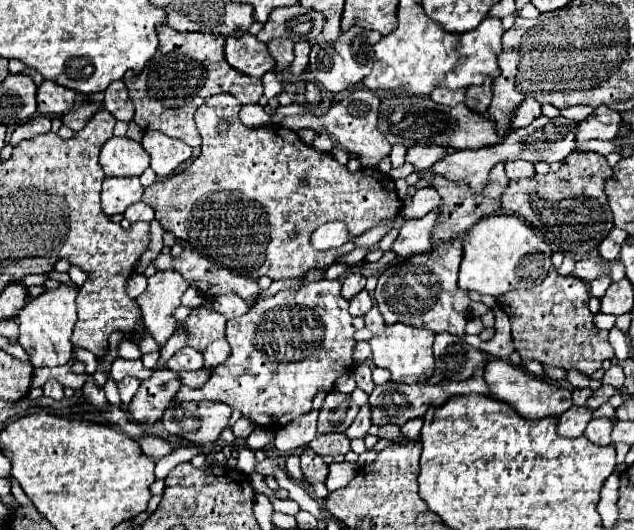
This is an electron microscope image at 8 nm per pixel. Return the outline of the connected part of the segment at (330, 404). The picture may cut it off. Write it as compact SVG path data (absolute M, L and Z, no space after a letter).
M331 391L319 411L319 433L343 433L353 423L357 413L359 407L351 399L351 395Z

